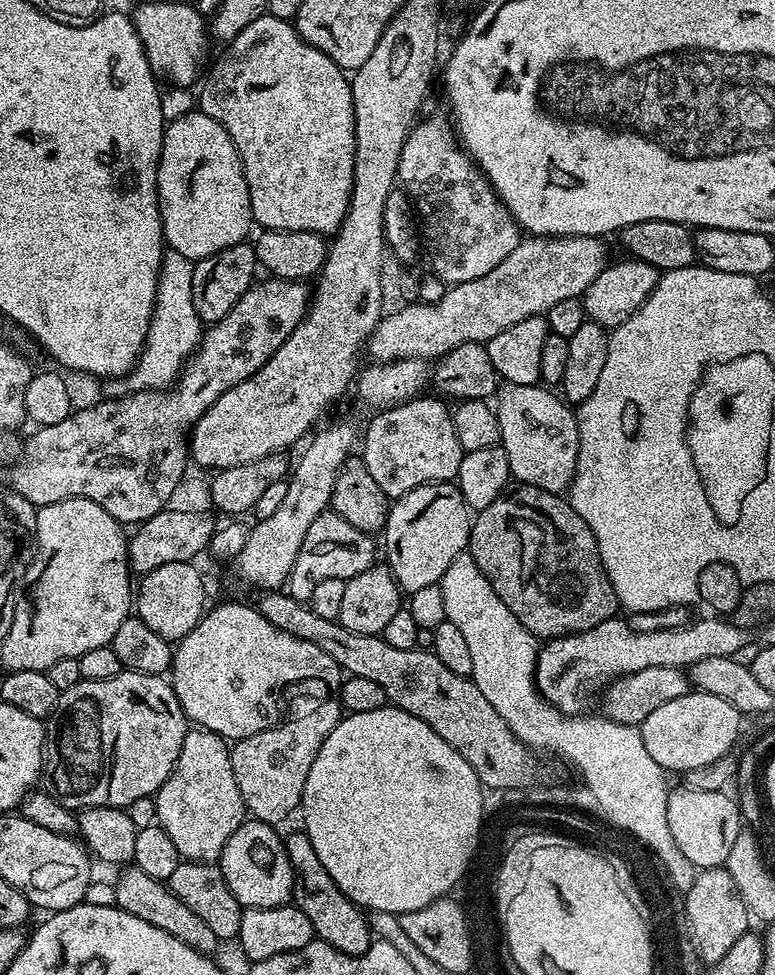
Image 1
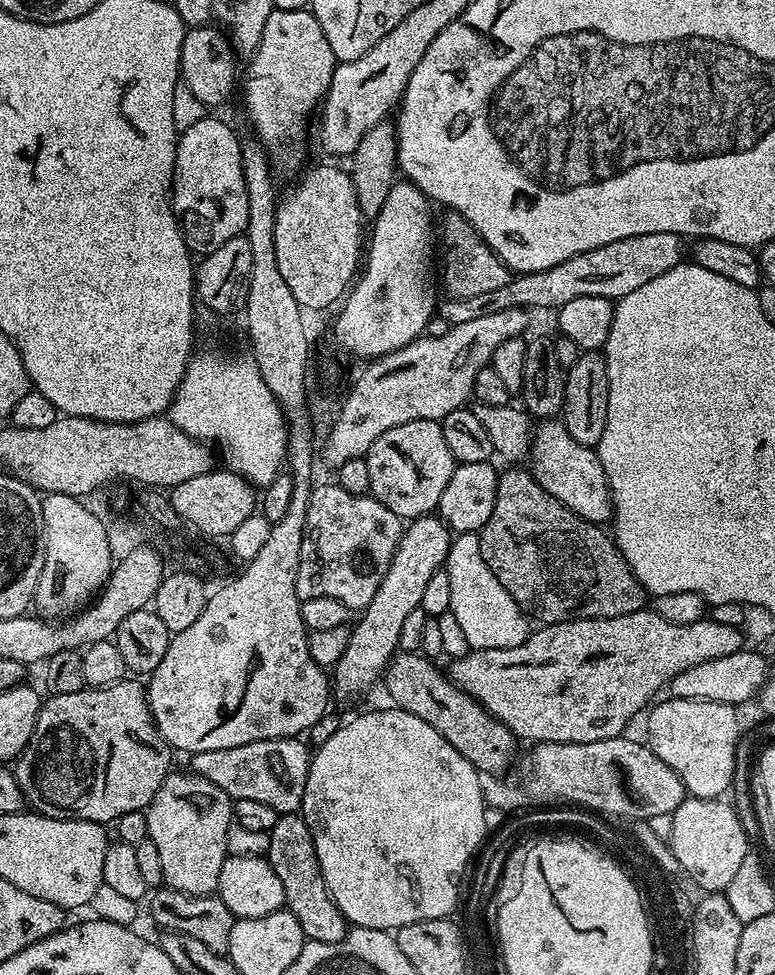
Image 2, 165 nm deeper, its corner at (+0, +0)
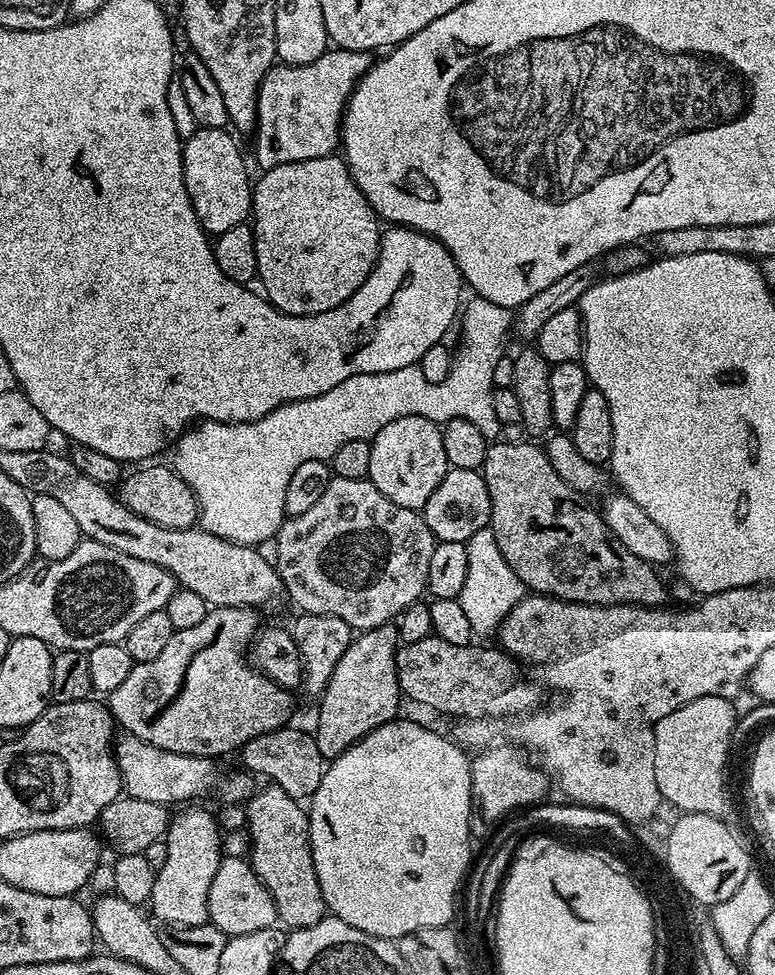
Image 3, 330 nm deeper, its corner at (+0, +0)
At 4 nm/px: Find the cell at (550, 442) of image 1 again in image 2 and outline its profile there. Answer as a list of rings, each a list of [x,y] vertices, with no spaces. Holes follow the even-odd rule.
[[[559,419],[543,421],[535,429],[528,462],[532,464],[530,471],[538,484],[548,494],[558,498],[562,506],[578,514],[578,518],[601,526],[612,520],[613,507],[609,499],[607,478],[595,448],[574,442]]]

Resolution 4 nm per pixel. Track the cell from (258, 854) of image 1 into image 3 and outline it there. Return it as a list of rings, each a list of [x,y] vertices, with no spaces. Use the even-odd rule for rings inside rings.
[[[228,854],[220,861],[218,874],[214,874],[214,882],[210,882],[208,919],[227,937],[254,934],[254,930],[266,930],[277,923],[274,898],[270,898],[270,890],[266,890],[245,857],[243,860]]]

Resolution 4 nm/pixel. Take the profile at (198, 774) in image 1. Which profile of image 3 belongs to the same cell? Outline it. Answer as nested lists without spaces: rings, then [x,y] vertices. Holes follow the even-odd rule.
[[[188,806],[183,809],[184,812],[180,817],[173,819],[168,825],[168,833],[164,836],[164,845],[166,846],[166,866],[162,866],[156,870],[156,877],[154,878],[154,890],[152,891],[152,898],[150,901],[150,909],[152,908],[151,915],[155,917],[161,925],[164,923],[164,926],[171,926],[174,928],[189,928],[190,926],[202,926],[203,924],[209,923],[208,919],[208,899],[210,898],[210,882],[214,882],[214,874],[218,874],[218,866],[220,861],[224,859],[226,855],[226,849],[220,845],[220,828],[216,825],[216,820],[207,812],[206,809],[192,808],[196,806]]]

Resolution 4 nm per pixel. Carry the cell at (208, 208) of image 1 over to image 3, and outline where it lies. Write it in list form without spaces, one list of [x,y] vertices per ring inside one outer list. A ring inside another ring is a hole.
[[[197,127],[195,131],[182,144],[186,190],[194,206],[194,214],[205,232],[219,234],[249,219],[252,211],[252,184],[248,180],[244,156],[236,145],[237,137],[228,128]]]

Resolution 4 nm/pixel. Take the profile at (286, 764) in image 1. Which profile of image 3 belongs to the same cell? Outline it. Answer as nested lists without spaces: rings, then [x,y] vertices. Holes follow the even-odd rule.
[[[124,734],[121,737],[121,740],[119,737],[114,744],[116,765],[120,771],[120,783],[127,795],[138,798],[142,802],[184,806],[195,801],[192,800],[195,796],[208,796],[211,792],[217,792],[226,803],[243,805],[251,800],[252,793],[257,791],[257,777],[247,770],[219,772],[216,769],[217,761],[211,756],[178,754],[174,750],[162,750],[136,736]]]

